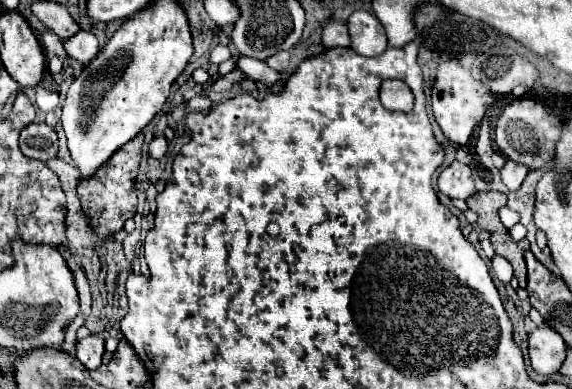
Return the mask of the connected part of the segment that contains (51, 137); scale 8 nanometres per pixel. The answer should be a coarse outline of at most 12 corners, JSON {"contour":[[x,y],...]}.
{"contour":[[47,124],[23,128],[25,156],[41,162],[55,158],[57,132]]}

